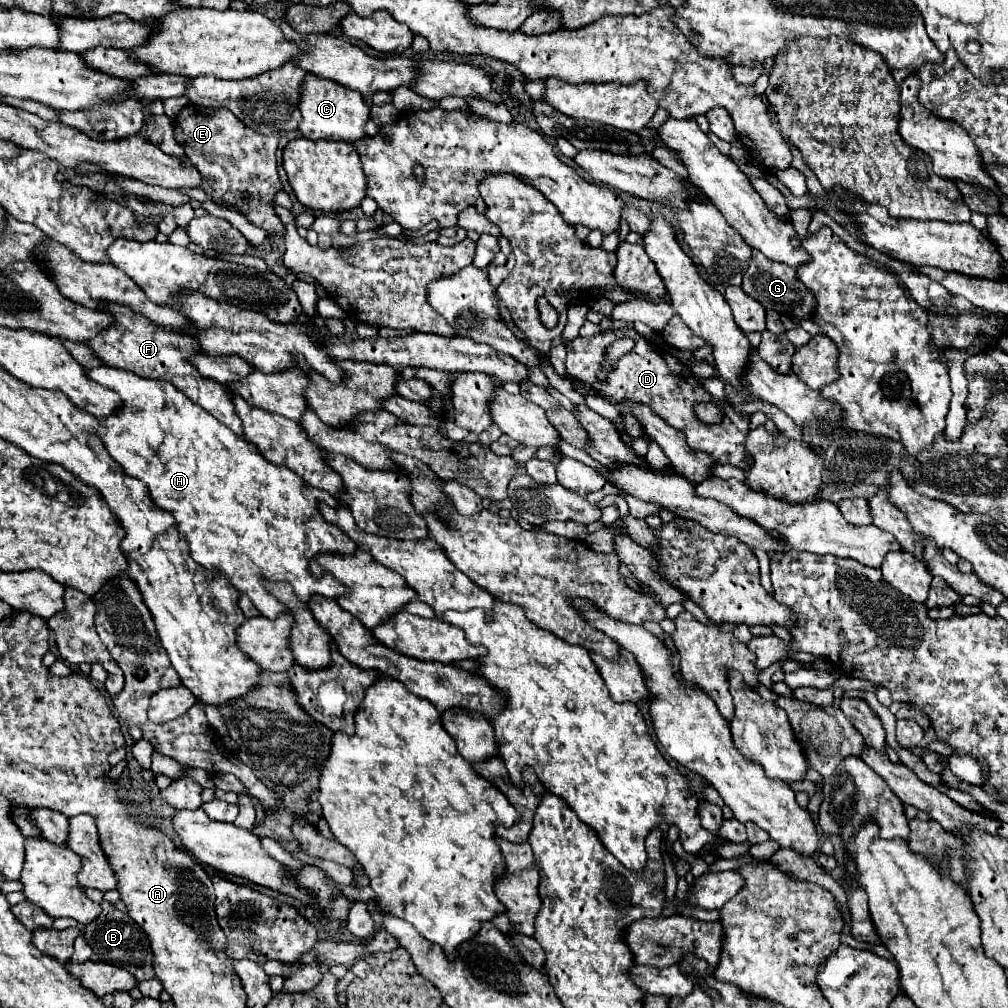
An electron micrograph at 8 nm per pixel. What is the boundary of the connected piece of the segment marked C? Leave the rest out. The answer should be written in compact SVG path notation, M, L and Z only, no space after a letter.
M306 75L302 83L302 95L298 101L298 109L302 113L302 121L298 123L300 133L306 139L332 139L332 141L348 141L364 137L364 125L370 119L370 109L358 91L342 87L330 79L322 79L316 75Z

